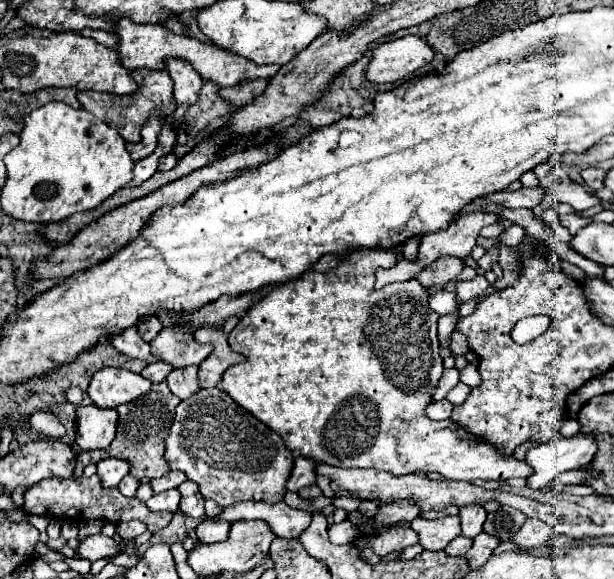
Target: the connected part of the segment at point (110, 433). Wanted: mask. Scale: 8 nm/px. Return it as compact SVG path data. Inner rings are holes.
M96 405L78 407L78 431L76 443L82 451L108 449L116 435L116 409L100 409Z

